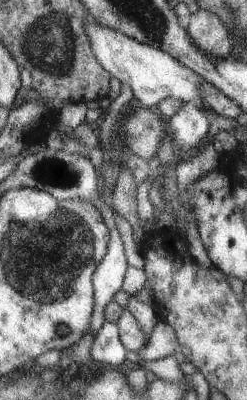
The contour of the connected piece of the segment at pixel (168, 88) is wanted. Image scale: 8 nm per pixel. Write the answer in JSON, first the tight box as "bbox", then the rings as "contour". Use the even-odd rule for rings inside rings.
{"bbox":[84,17,202,109],"contour":[[[89,17],[84,23],[84,35],[103,68],[117,81],[129,85],[138,106],[154,109],[159,99],[166,97],[177,98],[180,102],[191,102],[201,97],[202,78],[163,50],[99,25]]]}

